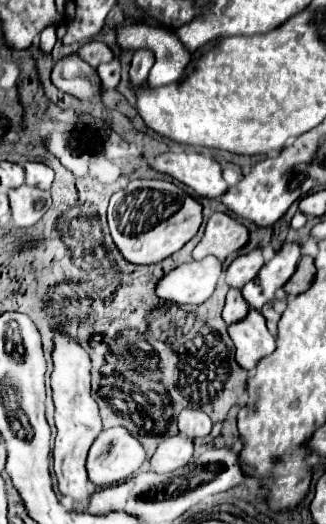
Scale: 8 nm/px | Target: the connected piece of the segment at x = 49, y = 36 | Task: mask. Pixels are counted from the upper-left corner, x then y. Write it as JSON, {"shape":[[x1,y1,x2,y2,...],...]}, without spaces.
{"shape":[[47,27,43,33,41,33,41,43,39,43,39,49,43,53,51,53,53,45,55,45,57,37,55,37,55,29,53,27]]}

